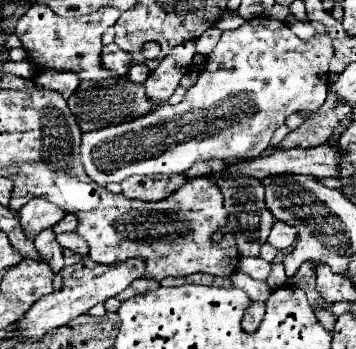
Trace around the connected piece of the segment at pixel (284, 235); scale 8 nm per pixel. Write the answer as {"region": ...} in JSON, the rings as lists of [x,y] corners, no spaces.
{"region":[[[275,220],[267,242],[269,242],[271,246],[275,246],[277,250],[285,250],[285,248],[293,246],[295,236],[297,236],[297,230],[295,230],[293,226],[289,226],[289,224],[281,222],[281,220]]]}

